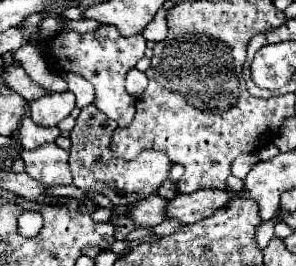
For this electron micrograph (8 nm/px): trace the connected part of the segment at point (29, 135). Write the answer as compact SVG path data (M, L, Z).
M29 116L23 118L21 126L19 126L19 140L23 150L37 150L39 146L47 144L47 142L55 142L55 138L59 136L59 128L43 128L39 124L35 124Z

